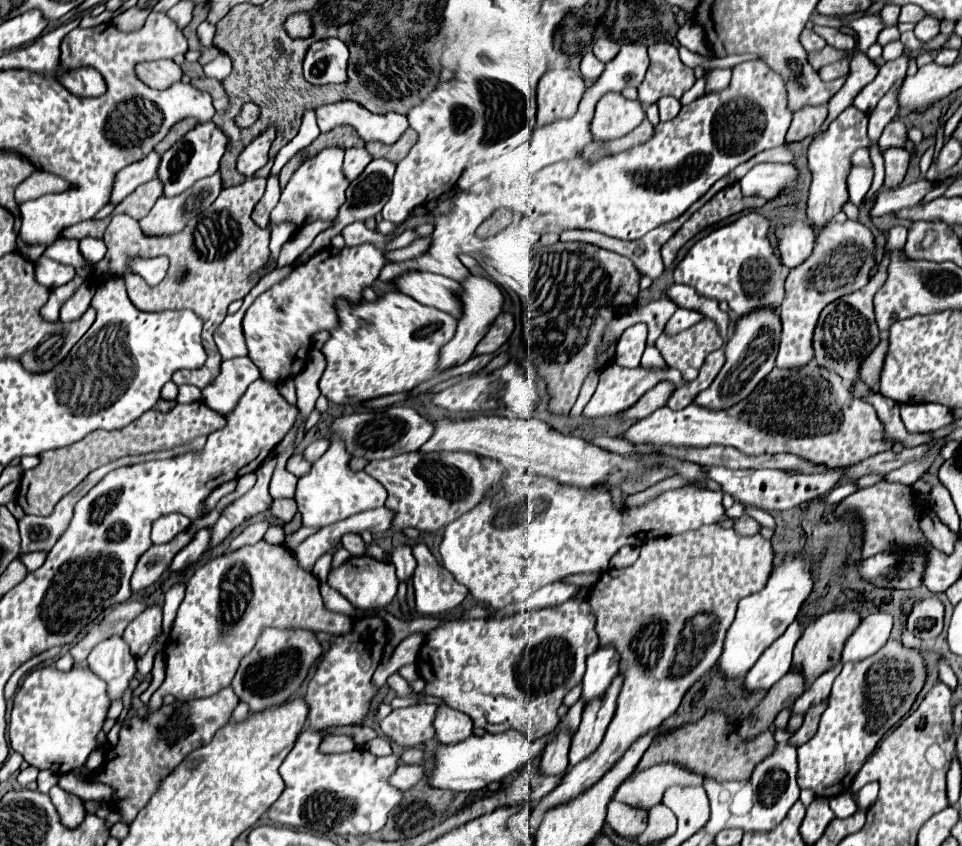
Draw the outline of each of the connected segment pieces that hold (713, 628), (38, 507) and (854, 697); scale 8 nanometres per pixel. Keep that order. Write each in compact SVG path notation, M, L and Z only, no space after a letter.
M710 524L694 532L648 540L646 544L642 544L640 558L632 566L622 570L612 568L600 576L600 580L592 586L588 594L588 604L596 616L596 632L600 636L600 646L614 646L620 654L620 674L624 674L624 682L618 694L616 714L604 734L602 744L586 760L568 768L560 784L538 804L534 804L534 808L528 810L528 824L540 824L548 810L572 802L590 786L594 786L638 738L656 730L668 716L676 712L686 690L718 660L724 634L734 620L738 602L754 592L760 592L766 586L770 572L772 546L768 538L764 538L762 534L744 538L738 536L732 528L720 528L716 524Z
M200 400L192 402L192 404L176 404L166 414L152 408L152 410L144 412L138 420L134 420L128 428L122 428L116 432L96 430L66 448L56 448L56 450L38 454L40 464L24 472L17 501L24 508L26 514L48 516L54 510L54 506L60 502L60 498L64 498L70 490L74 490L92 470L100 468L102 464L114 462L122 456L170 450L174 446L188 444L198 436L208 436L210 432L214 432L214 428L222 428L224 424L226 424L226 418L222 414L206 408L206 404L202 404Z
M888 640L874 656L856 662L844 664L842 672L834 680L832 692L828 696L828 708L820 718L820 726L816 734L802 746L798 746L798 784L800 788L812 790L820 798L832 798L846 792L852 784L856 772L864 766L868 756L874 752L878 740L898 724L898 720L910 710L916 694L922 690L926 678L926 670L922 664L922 656L894 640Z

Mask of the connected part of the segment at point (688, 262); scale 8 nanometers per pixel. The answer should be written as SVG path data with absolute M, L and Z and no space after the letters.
M748 212L738 220L710 232L698 240L686 258L676 266L674 280L678 284L694 286L700 296L726 300L730 310L738 316L762 306L778 308L784 296L784 278L788 276L788 268L778 264L768 240L768 228L770 220L766 216Z

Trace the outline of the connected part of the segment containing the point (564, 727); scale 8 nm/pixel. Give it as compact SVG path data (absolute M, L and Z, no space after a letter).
M580 698L572 708L568 708L566 716L560 718L558 726L552 732L548 732L532 742L528 740L528 736L522 736L522 732L508 730L502 734L470 736L464 742L440 746L436 750L436 768L430 778L430 784L436 788L446 788L446 790L454 790L454 792L472 792L472 790L480 790L492 782L504 780L510 774L516 774L518 770L522 770L526 764L532 764L536 758L540 758L544 748L554 740L554 736L558 736L558 732L568 732L570 736L574 736L574 730L578 730L578 724L581 722L583 708L584 702Z

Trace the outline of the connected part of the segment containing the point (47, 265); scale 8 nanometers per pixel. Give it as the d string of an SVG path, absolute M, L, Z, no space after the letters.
M46 256L36 260L36 280L44 286L62 286L68 280L72 280L74 274L76 274L74 268L66 264L58 264L56 260L50 260Z

